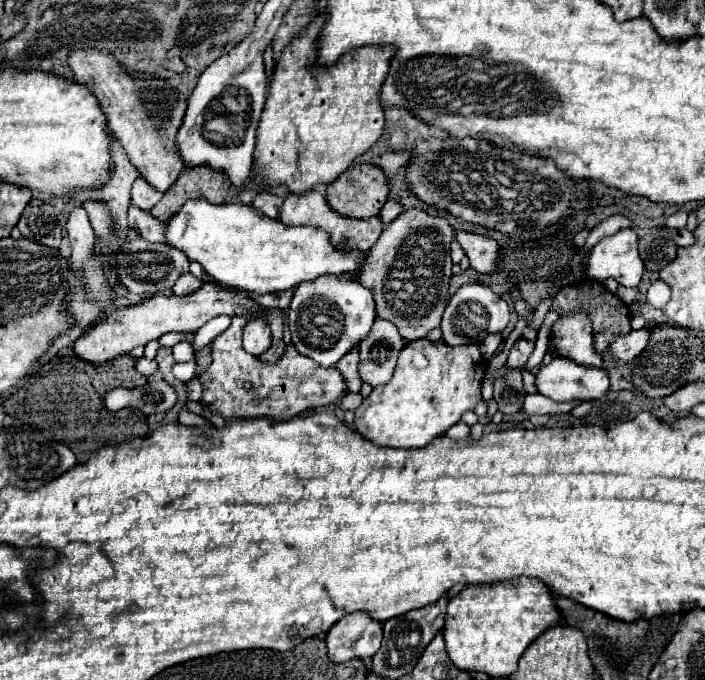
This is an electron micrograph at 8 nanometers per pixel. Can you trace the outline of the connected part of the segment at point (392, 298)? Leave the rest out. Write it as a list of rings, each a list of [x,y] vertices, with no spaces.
[[[408,210],[384,228],[378,242],[370,250],[360,282],[368,290],[372,290],[376,316],[394,322],[398,326],[398,332],[406,340],[418,340],[426,336],[428,330],[440,326],[440,318],[448,300],[448,282],[452,278],[452,258],[450,258],[452,238],[454,238],[454,230],[446,220],[434,218],[424,210]]]

